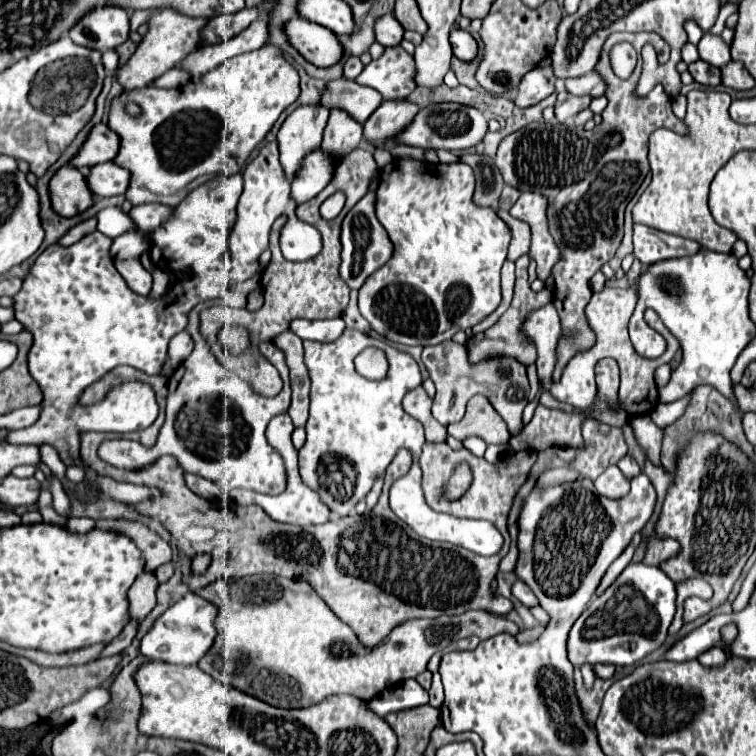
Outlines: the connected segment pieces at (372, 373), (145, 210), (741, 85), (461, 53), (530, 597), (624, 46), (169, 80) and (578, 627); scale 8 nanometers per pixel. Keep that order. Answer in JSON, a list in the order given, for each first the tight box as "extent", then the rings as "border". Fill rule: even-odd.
[{"extent":[355,347,387,379],"border":[[[367,347],[363,353],[357,355],[355,367],[367,379],[383,379],[387,375],[387,359],[381,349]]]},{"extent":[129,203,171,233],"border":[[[159,203],[133,205],[129,215],[143,231],[153,233],[171,215],[171,207],[165,207],[165,205],[159,205]]]},{"extent":[721,61,755,91],"border":[[[729,61],[727,65],[721,67],[721,83],[725,87],[739,89],[739,91],[755,87],[755,79],[745,71],[741,61]]]},{"extent":[449,29,477,61],"border":[[[453,29],[449,33],[449,43],[451,43],[453,55],[463,59],[463,61],[471,61],[477,55],[475,39],[467,31],[463,31],[463,29]]]},{"extent":[511,581,537,607],"border":[[[515,581],[513,587],[511,587],[511,593],[513,593],[515,599],[519,599],[519,601],[521,601],[523,605],[527,605],[527,607],[537,605],[537,597],[533,595],[533,591],[531,591],[523,581]]]},{"extent":[609,42,637,79],"border":[[[627,42],[615,45],[609,57],[614,73],[622,79],[627,79],[631,75],[637,63],[637,52]]]},{"extent":[151,69,187,87],"border":[[[169,69],[161,77],[157,77],[151,85],[153,87],[179,87],[185,81],[187,81],[187,73],[185,71],[181,71],[181,69]]]},{"extent":[567,563,675,667],"border":[[[631,563],[625,571],[605,589],[603,595],[593,599],[581,617],[573,623],[567,639],[567,655],[575,667],[581,665],[597,665],[597,663],[611,663],[611,665],[635,665],[645,655],[655,651],[663,645],[667,637],[667,627],[671,625],[675,615],[675,583],[659,569],[645,563]]]}]

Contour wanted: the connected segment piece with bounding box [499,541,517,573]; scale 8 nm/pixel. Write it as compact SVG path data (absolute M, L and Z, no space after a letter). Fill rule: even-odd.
M511 541L511 549L509 549L509 553L501 559L499 571L503 571L503 573L505 573L505 571L513 571L515 563L517 563L517 543Z

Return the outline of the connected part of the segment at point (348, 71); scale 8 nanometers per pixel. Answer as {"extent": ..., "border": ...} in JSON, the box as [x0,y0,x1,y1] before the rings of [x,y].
{"extent":[343,57,363,79],"border":[[[359,57],[345,59],[345,63],[343,63],[343,77],[345,79],[355,79],[361,71],[363,71],[363,63],[359,61]]]}

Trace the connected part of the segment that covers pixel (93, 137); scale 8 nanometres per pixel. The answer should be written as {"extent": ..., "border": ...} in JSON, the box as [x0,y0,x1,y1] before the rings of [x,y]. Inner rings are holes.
{"extent":[71,123,119,169],"border":[[[97,123],[87,135],[79,153],[71,159],[71,165],[81,169],[81,167],[93,167],[97,163],[113,161],[117,149],[119,149],[119,137],[105,123]]]}

